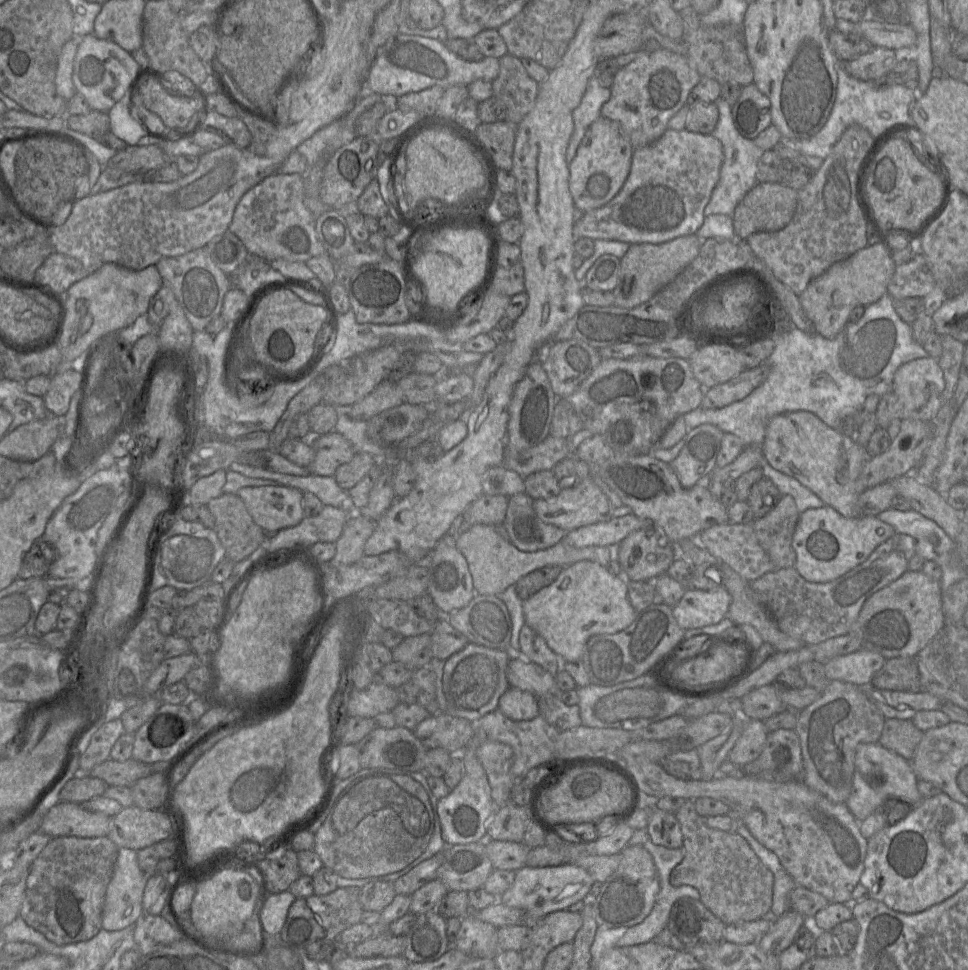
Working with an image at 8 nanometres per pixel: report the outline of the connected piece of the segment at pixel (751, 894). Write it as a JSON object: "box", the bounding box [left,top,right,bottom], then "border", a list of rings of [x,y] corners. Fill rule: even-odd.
{"box":[671,799,774,925],"border":[[[691,799],[677,801],[675,817],[683,835],[685,856],[671,872],[671,884],[673,886],[691,885],[698,889],[700,900],[725,925],[768,917],[773,901],[774,876],[761,862],[748,842],[737,833],[708,827],[704,818],[696,812],[694,801]]]}

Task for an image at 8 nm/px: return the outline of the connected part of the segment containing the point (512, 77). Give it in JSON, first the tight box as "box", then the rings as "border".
{"box":[492,54,540,125],"border":[[[506,54],[499,63],[499,74],[492,81],[493,93],[506,107],[505,120],[518,125],[534,107],[540,84],[530,77],[521,59]]]}

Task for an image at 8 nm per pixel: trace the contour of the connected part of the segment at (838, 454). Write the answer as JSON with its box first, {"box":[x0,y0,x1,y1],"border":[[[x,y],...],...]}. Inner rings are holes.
{"box":[762,410,870,518],"border":[[[803,410],[785,412],[775,415],[768,422],[762,452],[765,460],[774,469],[798,480],[818,496],[825,505],[832,507],[847,518],[860,516],[858,498],[865,491],[860,474],[870,456],[866,447],[856,443],[853,438],[829,427],[811,412]]]}

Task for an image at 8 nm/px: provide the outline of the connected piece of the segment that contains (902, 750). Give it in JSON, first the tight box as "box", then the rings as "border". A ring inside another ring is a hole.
{"box":[878,719,922,761],"border":[[[885,719],[878,743],[910,761],[922,737],[912,720]]]}

